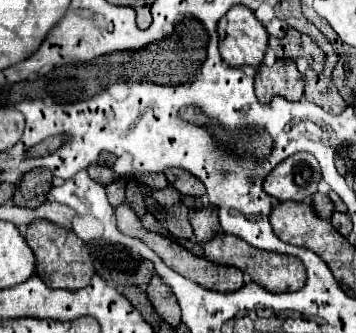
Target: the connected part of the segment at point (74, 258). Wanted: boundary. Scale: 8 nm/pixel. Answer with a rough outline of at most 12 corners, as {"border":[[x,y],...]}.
{"border":[[50,220],[28,224],[36,274],[80,290],[94,276],[90,248]]}

